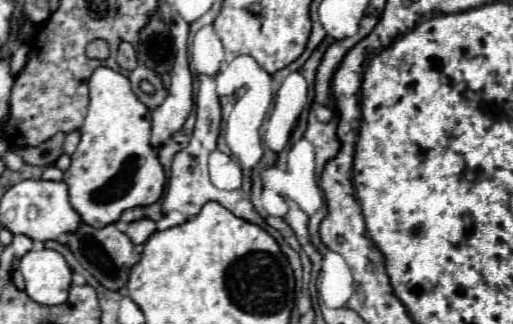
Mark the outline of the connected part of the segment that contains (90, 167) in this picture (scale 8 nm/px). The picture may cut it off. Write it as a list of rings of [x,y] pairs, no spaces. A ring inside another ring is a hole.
[[[96,68],[88,88],[88,114],[64,182],[80,218],[90,226],[104,228],[128,208],[154,204],[162,196],[166,176],[150,146],[150,110],[134,96],[130,80],[112,68]]]

